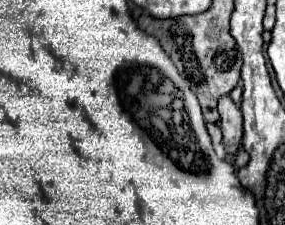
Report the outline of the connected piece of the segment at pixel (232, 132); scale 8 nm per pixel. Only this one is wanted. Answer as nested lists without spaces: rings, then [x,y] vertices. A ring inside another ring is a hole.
[[[229,95],[219,99],[219,113],[221,113],[221,131],[223,131],[223,145],[229,155],[237,153],[243,139],[243,115],[239,105],[231,101]]]

